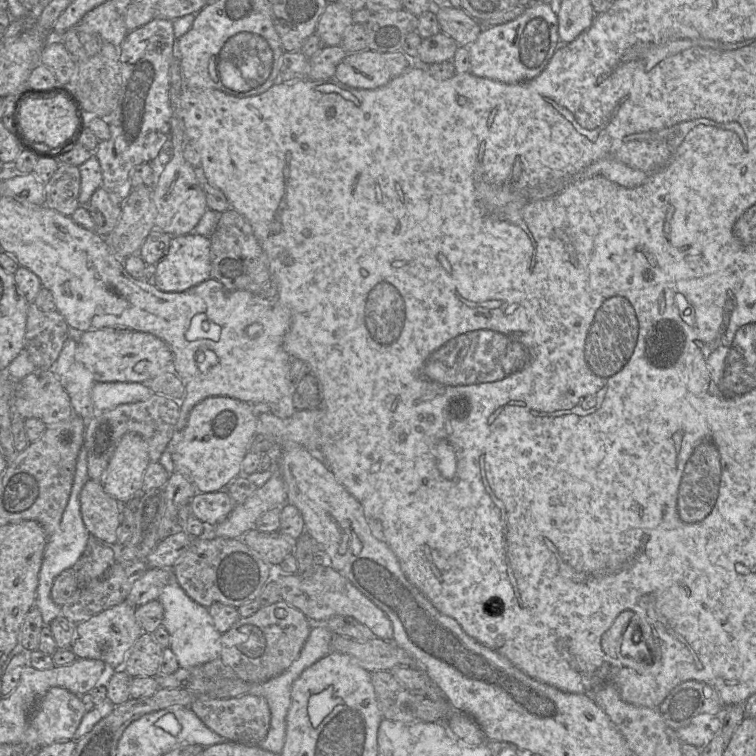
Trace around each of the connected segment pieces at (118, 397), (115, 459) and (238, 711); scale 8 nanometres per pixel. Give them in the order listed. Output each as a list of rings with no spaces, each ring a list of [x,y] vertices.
[[[96,382],[92,388],[92,401],[96,413],[111,410],[122,404],[149,399],[154,392],[143,383]]]
[[[135,432],[124,434],[102,475],[105,492],[122,505],[138,498],[149,462],[142,437]]]
[[[244,694],[233,698],[216,698],[199,695],[190,705],[190,709],[208,728],[230,742],[259,745],[266,738],[270,728],[271,712],[262,696]]]

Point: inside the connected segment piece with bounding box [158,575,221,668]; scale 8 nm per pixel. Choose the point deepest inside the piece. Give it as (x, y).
(194, 639)

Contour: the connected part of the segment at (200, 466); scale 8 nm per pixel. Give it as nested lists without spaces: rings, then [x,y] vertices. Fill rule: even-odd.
[[[212,396],[205,398],[191,410],[183,437],[171,458],[174,472],[181,473],[190,480],[199,493],[226,490],[227,485],[242,473],[241,463],[251,438],[257,432],[257,415],[251,405],[227,396]]]

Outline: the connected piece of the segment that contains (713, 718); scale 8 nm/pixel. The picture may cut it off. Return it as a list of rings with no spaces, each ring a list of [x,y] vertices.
[[[699,714],[691,723],[676,730],[682,743],[689,743],[698,748],[705,747],[720,731],[721,720],[717,714]]]

